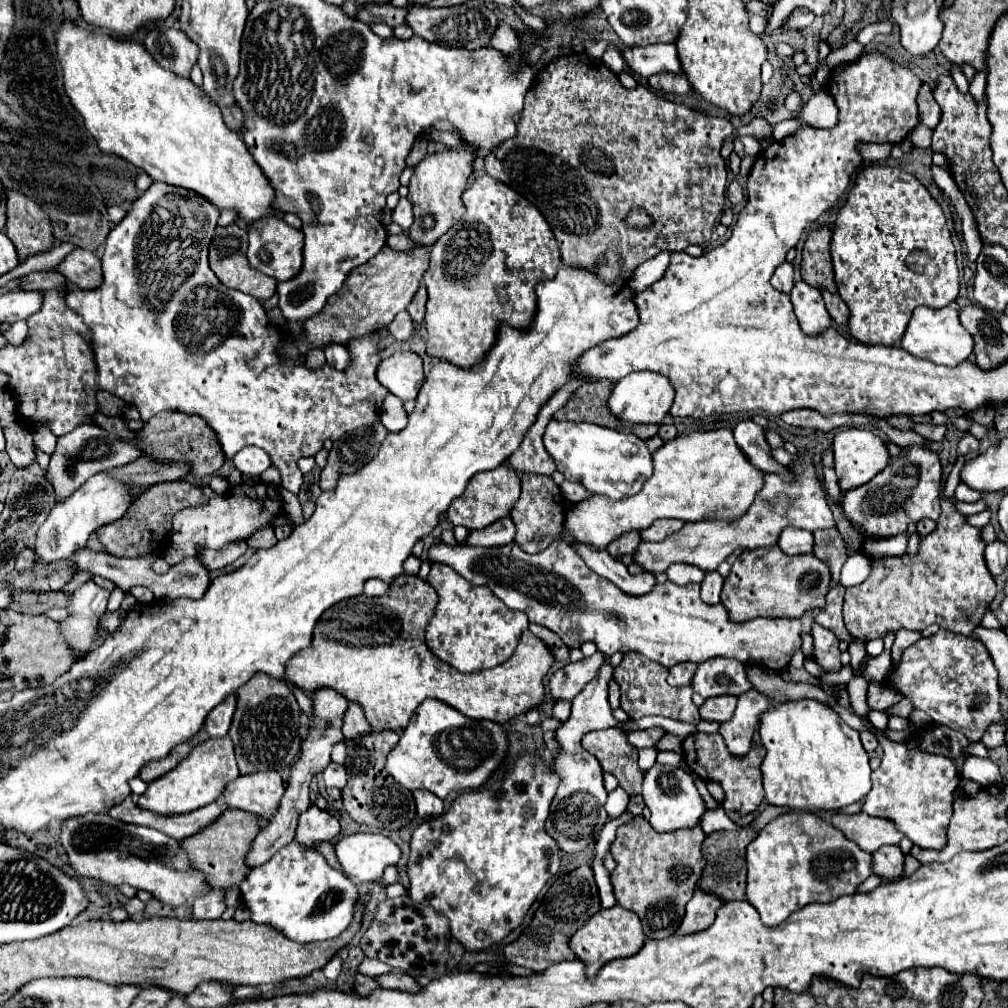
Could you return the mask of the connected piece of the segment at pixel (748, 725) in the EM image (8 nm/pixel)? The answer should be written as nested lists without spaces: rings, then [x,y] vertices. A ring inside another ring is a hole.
[[[747,691],[739,697],[735,715],[719,727],[719,735],[723,735],[725,745],[733,755],[745,755],[751,749],[759,717],[769,709],[769,705],[769,699],[759,691]]]

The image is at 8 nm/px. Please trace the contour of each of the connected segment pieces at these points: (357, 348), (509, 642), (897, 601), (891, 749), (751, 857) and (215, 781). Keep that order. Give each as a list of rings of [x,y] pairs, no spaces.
[[[153,183],[129,209],[129,213],[125,215],[125,219],[121,223],[117,223],[111,233],[107,235],[105,241],[105,251],[103,251],[103,285],[93,289],[93,291],[81,291],[75,289],[67,295],[67,305],[79,313],[85,323],[91,327],[93,331],[93,347],[95,347],[95,361],[97,361],[97,369],[99,369],[99,385],[101,389],[111,391],[113,395],[117,395],[119,399],[123,399],[129,405],[135,405],[141,413],[143,421],[149,421],[153,415],[161,413],[161,411],[185,411],[189,415],[197,413],[201,415],[209,427],[217,433],[219,443],[225,451],[225,457],[231,459],[239,449],[243,449],[245,445],[255,445],[265,449],[271,455],[273,465],[281,471],[281,487],[289,489],[291,493],[299,493],[299,487],[303,483],[303,474],[297,466],[297,459],[315,455],[323,443],[327,439],[335,441],[339,439],[339,435],[345,435],[347,431],[353,431],[357,427],[363,425],[373,425],[375,421],[379,421],[379,413],[381,413],[381,403],[387,397],[387,389],[377,381],[375,377],[375,369],[381,363],[381,357],[377,353],[377,333],[369,333],[361,339],[353,339],[347,349],[351,353],[351,365],[345,371],[335,371],[333,367],[325,365],[323,369],[317,371],[309,371],[305,365],[283,365],[279,363],[279,355],[275,353],[275,345],[277,345],[277,337],[271,335],[273,327],[267,321],[267,315],[261,307],[261,303],[241,291],[235,289],[227,289],[209,269],[209,261],[207,261],[207,251],[209,251],[209,241],[213,237],[213,231],[217,227],[217,219],[219,219],[219,211],[205,199],[201,199],[197,193],[185,191],[185,189],[177,189],[171,187],[167,183]]]
[[[432,564],[427,581],[439,597],[435,615],[425,627],[425,643],[433,651],[433,655],[463,673],[491,669],[505,663],[515,651],[521,633],[529,625],[527,615],[511,611],[487,587],[467,585],[463,577],[448,565]]]
[[[941,501],[943,513],[937,521],[937,529],[931,531],[921,539],[919,551],[915,555],[879,555],[871,557],[871,575],[855,587],[849,587],[845,591],[845,605],[843,605],[843,619],[847,631],[861,639],[883,639],[889,631],[897,633],[899,629],[909,631],[923,631],[931,623],[937,623],[941,629],[947,629],[951,633],[959,635],[973,635],[973,629],[981,623],[985,611],[989,609],[991,601],[995,599],[997,587],[995,581],[985,567],[983,549],[985,543],[981,539],[981,529],[967,525],[965,515],[957,513],[953,507],[953,501]]]
[[[875,730],[873,734],[885,753],[879,769],[871,773],[873,789],[863,803],[863,811],[873,817],[891,819],[917,847],[943,849],[947,845],[947,825],[953,815],[953,791],[959,785],[955,761],[943,755],[907,749],[905,743],[895,743]]]
[[[789,811],[769,821],[747,847],[747,901],[759,911],[761,921],[769,927],[783,923],[793,911],[807,903],[831,903],[841,895],[853,895],[855,889],[871,875],[871,853],[845,839],[831,823],[805,811]]]
[[[229,737],[207,739],[201,745],[193,747],[191,755],[183,759],[173,771],[149,783],[147,791],[139,797],[137,805],[141,809],[153,811],[157,815],[175,815],[175,813],[191,813],[203,805],[217,801],[223,795],[223,789],[229,781],[237,779],[237,761],[233,753],[233,743]]]

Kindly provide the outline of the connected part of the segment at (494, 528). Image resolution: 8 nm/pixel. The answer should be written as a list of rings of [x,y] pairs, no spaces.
[[[503,517],[499,521],[495,521],[493,525],[479,529],[479,531],[471,531],[467,545],[483,545],[483,547],[499,547],[499,545],[507,545],[511,543],[515,537],[515,525],[511,517]]]

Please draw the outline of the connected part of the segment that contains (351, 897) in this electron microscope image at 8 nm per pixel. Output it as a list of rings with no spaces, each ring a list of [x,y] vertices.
[[[295,841],[279,849],[265,865],[251,869],[239,889],[245,895],[251,921],[269,923],[297,943],[341,935],[353,919],[353,907],[359,897],[357,887],[341,871],[329,867],[319,851],[305,849]]]

